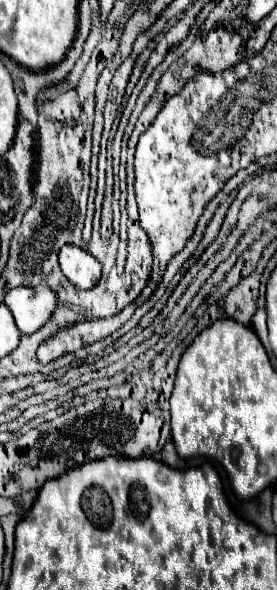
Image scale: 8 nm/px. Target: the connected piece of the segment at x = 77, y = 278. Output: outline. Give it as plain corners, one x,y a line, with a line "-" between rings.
64,245
58,253
58,261
66,279
78,289
92,289
102,275
100,263
74,245

